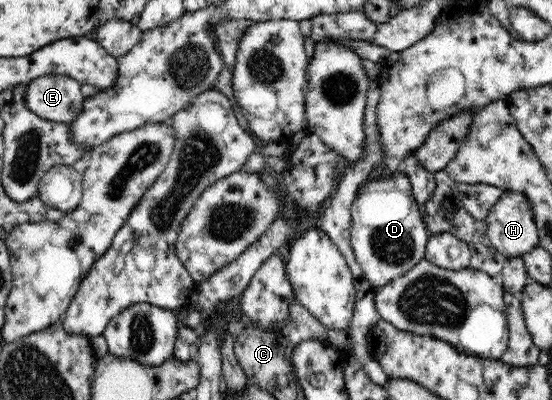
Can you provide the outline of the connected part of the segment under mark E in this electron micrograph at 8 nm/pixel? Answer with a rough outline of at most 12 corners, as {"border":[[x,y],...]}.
{"border":[[69,76],[27,84],[25,105],[43,120],[67,124],[83,105]]}

